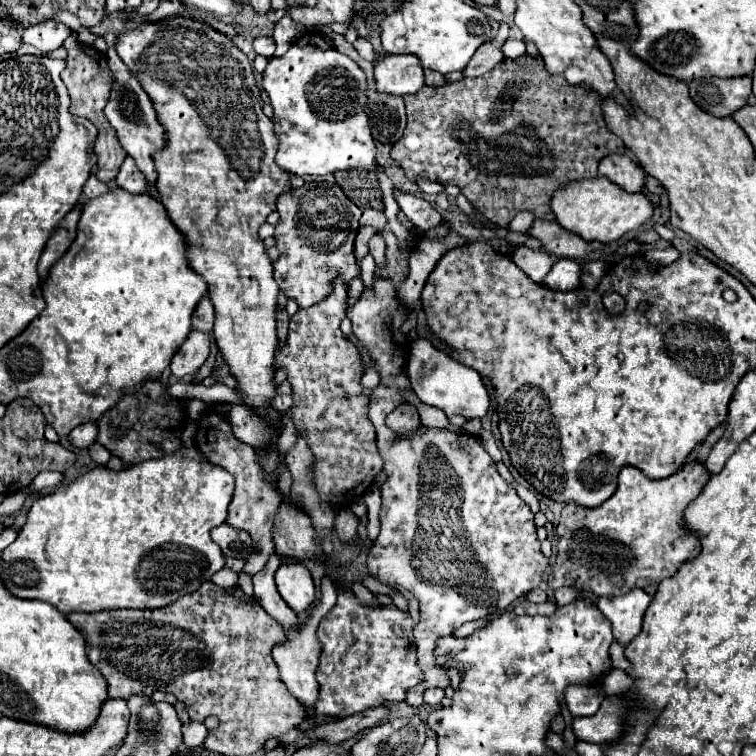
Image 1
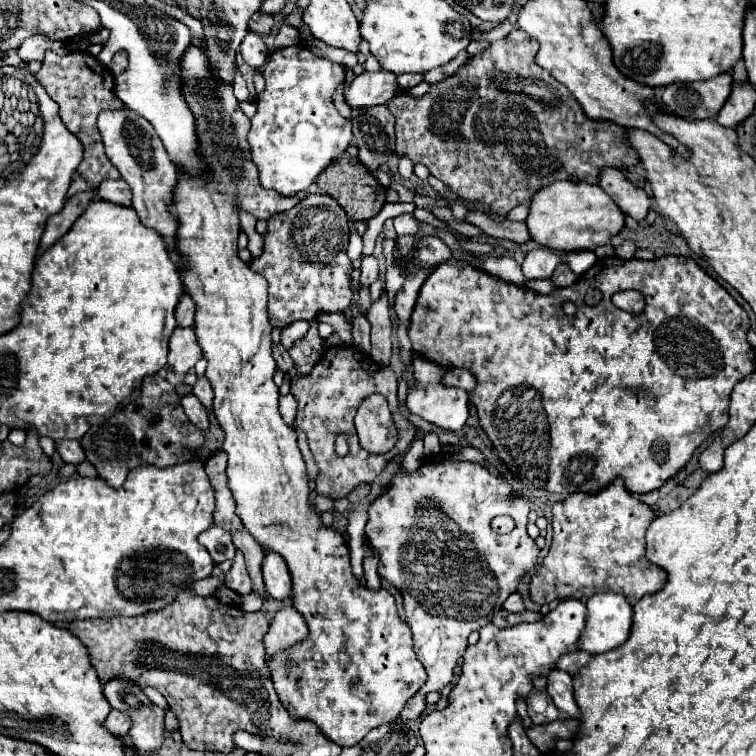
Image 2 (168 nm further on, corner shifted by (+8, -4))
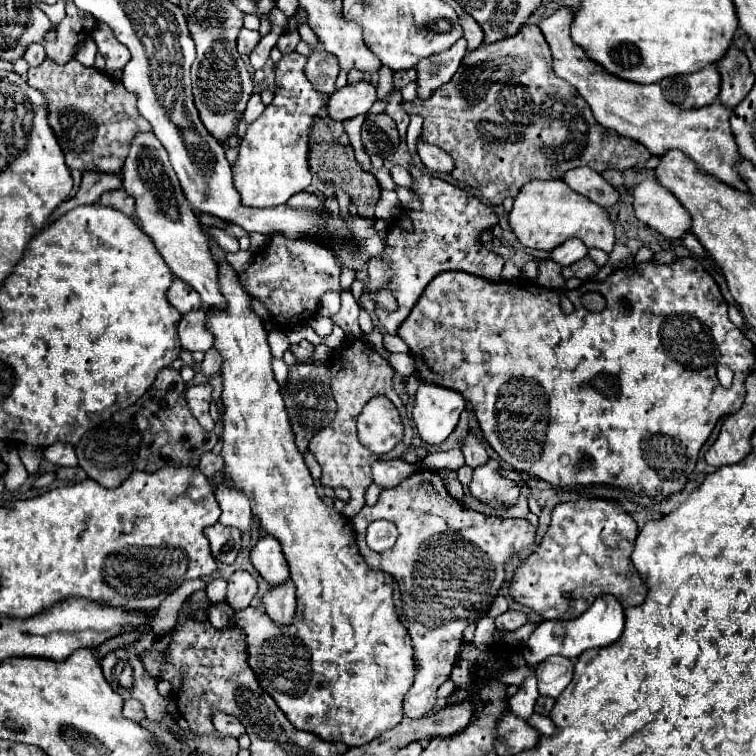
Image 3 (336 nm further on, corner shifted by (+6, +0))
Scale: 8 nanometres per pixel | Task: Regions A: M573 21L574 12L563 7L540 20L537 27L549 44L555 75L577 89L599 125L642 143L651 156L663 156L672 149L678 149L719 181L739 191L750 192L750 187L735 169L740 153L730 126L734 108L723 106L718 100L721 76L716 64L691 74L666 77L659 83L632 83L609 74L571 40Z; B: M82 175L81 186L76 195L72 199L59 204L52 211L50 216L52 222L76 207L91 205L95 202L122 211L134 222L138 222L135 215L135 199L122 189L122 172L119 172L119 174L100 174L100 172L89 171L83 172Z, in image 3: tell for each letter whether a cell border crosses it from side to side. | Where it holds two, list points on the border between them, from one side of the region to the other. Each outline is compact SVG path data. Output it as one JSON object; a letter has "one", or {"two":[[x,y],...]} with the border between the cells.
{"A":{"two":[[657,84],[660,86],[662,94],[669,101],[683,109],[709,105],[717,100]]},"B":{"two":[[121,188],[107,190],[99,198],[99,201]]}}

